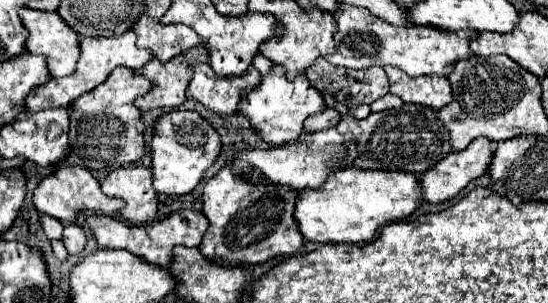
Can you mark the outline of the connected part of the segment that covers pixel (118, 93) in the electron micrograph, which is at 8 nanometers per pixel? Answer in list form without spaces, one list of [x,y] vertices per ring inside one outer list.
[[[118,67],[100,87],[70,103],[70,147],[82,159],[86,169],[98,171],[132,165],[146,153],[144,123],[140,109],[134,107],[134,99],[150,89],[152,83],[146,77],[134,75],[132,69]]]

